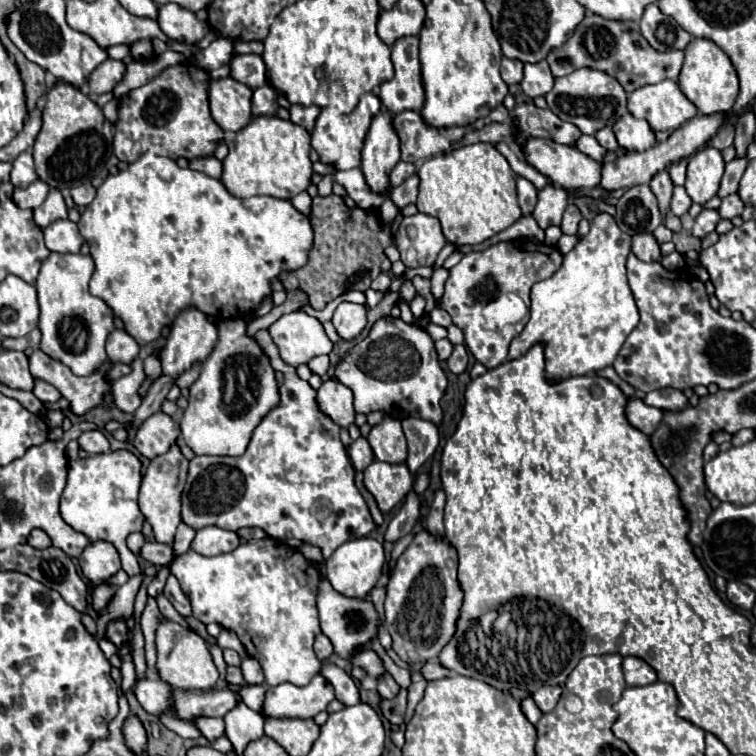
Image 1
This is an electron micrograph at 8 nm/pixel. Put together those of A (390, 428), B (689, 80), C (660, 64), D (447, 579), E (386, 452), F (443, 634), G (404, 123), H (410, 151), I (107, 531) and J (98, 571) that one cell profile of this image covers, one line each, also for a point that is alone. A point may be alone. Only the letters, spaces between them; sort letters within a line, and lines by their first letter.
A E
B
C
D F
G H
I
J

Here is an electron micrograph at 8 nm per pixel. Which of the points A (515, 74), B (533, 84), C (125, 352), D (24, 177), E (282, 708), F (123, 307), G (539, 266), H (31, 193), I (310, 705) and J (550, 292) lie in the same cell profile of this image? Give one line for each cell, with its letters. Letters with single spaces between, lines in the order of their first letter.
A
B
C
D
E I
F
G
H
J

